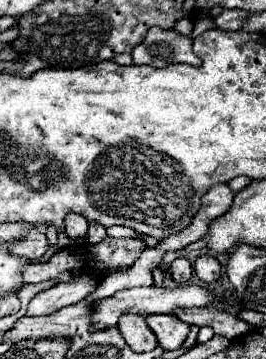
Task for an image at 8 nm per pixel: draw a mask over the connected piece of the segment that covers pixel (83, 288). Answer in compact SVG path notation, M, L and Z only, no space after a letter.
M77 278L71 282L63 282L57 284L45 292L39 292L27 306L25 316L45 316L45 314L53 314L65 306L71 306L79 300L83 300L87 294L91 294L95 290L97 282L93 282L91 278Z

